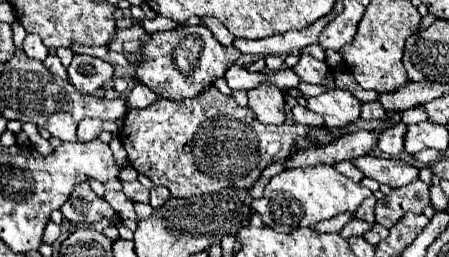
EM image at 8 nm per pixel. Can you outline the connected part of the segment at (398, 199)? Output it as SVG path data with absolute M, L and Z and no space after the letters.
M420 179L412 181L412 185L404 185L398 189L392 189L390 195L376 201L376 221L384 227L392 227L404 213L422 213L424 207L430 205L428 185Z

